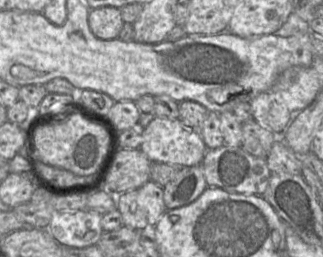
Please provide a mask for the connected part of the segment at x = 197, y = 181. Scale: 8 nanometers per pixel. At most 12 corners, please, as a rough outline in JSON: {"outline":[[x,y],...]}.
{"outline":[[200,165],[163,186],[166,209],[195,201],[208,187]]}

